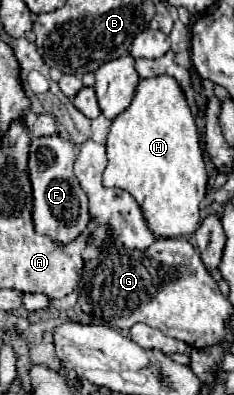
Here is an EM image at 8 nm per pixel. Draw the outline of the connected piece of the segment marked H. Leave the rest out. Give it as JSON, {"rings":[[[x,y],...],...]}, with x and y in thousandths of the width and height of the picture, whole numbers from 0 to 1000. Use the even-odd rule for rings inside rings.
{"rings":[[[675,190],[598,200],[556,271],[479,306],[453,387],[462,423],[444,433],[444,468],[547,484],[607,524],[615,554],[667,600],[769,600],[812,595],[846,580],[846,519],[880,494],[889,423],[855,377],[829,291],[795,261],[778,220],[761,220],[761,205],[744,195]]]}

